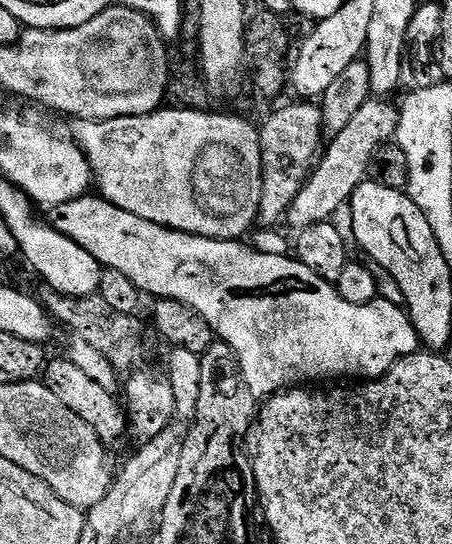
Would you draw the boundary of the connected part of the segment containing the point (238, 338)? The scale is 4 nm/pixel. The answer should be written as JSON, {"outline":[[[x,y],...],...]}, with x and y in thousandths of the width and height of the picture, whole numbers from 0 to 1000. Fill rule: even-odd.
{"outline":[[[190,358],[175,366],[157,366],[137,377],[115,379],[106,386],[106,392],[104,412],[122,425],[131,425],[139,432],[148,432],[148,439],[175,447],[175,454],[184,454],[184,461],[201,461],[201,469],[210,469],[210,476],[226,491],[252,494],[268,500],[270,506],[281,506],[281,513],[290,513],[290,520],[299,520],[299,528],[308,528],[314,540],[330,544],[332,539],[338,550],[414,557],[414,564],[440,572],[440,579],[449,579],[449,586],[458,586],[458,594],[471,603],[473,614],[487,625],[500,627],[520,645],[520,653],[529,653],[533,673],[538,675],[538,689],[546,697],[546,711],[555,711],[555,726],[564,732],[593,733],[613,722],[628,722],[633,715],[666,711],[677,704],[710,704],[701,700],[719,700],[726,693],[772,691],[790,693],[781,697],[832,697],[850,689],[885,656],[898,656],[925,647],[927,629],[923,625],[923,610],[914,596],[905,592],[905,579],[889,563],[867,561],[841,550],[810,561],[768,557],[768,550],[754,546],[754,537],[746,531],[739,518],[719,517],[706,506],[697,506],[697,498],[688,498],[688,491],[679,491],[670,482],[650,476],[646,471],[639,471],[639,474],[619,472],[613,465],[575,465],[573,460],[558,458],[555,452],[542,450],[544,447],[535,447],[533,443],[458,439],[440,432],[423,432],[405,425],[372,421],[334,403],[308,403],[308,395],[290,395],[290,388],[272,388],[272,381],[254,381],[254,373],[235,369],[221,358]]]}

